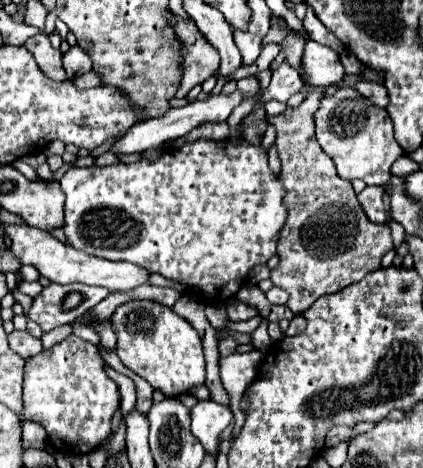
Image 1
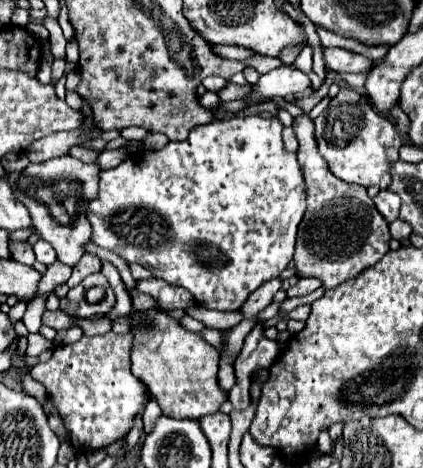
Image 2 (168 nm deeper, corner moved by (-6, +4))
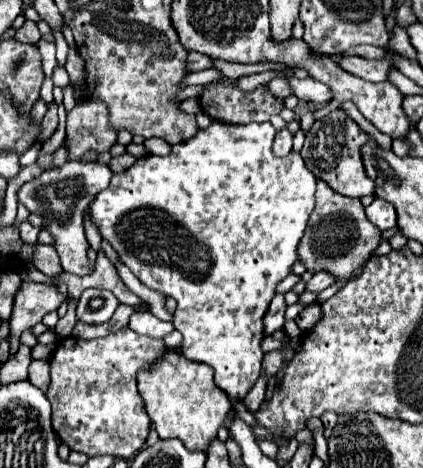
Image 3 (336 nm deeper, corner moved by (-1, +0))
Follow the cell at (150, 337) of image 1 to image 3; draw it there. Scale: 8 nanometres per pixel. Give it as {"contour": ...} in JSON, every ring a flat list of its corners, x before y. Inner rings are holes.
{"contour":[[168,350,166,356,154,364,154,368,138,374,138,390,160,440,178,438,192,452,208,452,210,442,216,438,220,426,224,426,232,408,226,392,218,390,214,384,212,368,186,360,176,350]]}

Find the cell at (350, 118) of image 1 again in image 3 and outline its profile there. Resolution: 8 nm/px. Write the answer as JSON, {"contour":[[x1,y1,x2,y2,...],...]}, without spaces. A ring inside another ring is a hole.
{"contour":[[336,108,330,112,330,116,312,124,302,146,302,158,306,168,310,168,310,172,314,172,318,180,324,180,334,192,340,192,348,198,362,198,374,192,374,182,366,176,360,156,364,142,366,134,360,130,360,126,342,108]]}

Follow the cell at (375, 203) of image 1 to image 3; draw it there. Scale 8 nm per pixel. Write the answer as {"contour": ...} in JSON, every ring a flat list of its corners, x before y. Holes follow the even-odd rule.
{"contour":[[374,198,374,202,366,208,366,216,372,224,376,224,382,232,396,226,396,210,390,202]]}

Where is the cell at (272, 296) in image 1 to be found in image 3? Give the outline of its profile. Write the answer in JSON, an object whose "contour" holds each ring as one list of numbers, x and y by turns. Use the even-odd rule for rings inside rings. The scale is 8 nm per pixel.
{"contour":[[316,272,316,274,312,276,312,280,306,284,306,290,308,290,308,292,322,292,324,288,328,288,328,286,334,284,334,282,336,282,334,274,330,274,330,272]]}

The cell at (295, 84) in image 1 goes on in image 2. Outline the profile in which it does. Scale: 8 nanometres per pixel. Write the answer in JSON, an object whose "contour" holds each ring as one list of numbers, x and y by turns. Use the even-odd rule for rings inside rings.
{"contour":[[247,116,247,118,231,118,231,120,215,120,209,124,203,124,199,128,193,128,183,142,169,142,161,150,141,150,139,154,131,154,127,160,123,160,119,166,111,170,101,170,99,172,99,196,89,200,87,206,87,220,91,222,91,242,97,246,111,250,125,258,127,262,141,264,143,268,151,270,155,278,161,278,169,282,171,286,181,286,187,288,195,300,211,310,239,310,247,296,259,288,265,280,277,278,287,264,293,258,293,248,295,248,295,236,297,236,297,226,303,218,305,212,305,182,303,182,303,172,297,164,297,156,285,152,283,140,281,140,281,122,277,118,261,118,261,116]]}

